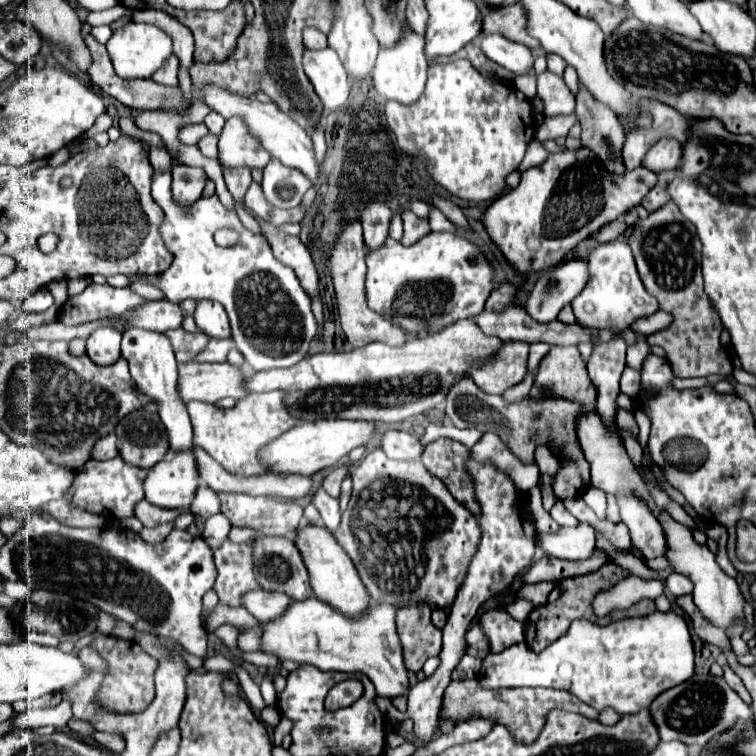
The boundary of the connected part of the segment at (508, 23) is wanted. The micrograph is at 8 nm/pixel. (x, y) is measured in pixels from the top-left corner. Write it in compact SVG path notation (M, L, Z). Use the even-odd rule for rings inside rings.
M511 4L505 8L489 8L483 14L481 34L501 34L511 42L525 44L531 50L537 50L537 40L529 38L525 32L525 16L521 16L521 4Z

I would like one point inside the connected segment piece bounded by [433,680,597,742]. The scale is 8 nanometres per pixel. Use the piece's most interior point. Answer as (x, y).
(523, 710)

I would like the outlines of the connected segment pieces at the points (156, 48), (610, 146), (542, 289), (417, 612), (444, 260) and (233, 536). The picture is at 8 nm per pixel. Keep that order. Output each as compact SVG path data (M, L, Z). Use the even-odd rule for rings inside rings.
M127 22L113 30L113 36L107 42L107 52L113 62L115 72L121 78L151 78L153 72L169 58L173 52L173 42L171 38L159 30L157 26L151 24L137 24L137 22Z
M583 84L581 92L577 94L575 114L579 116L583 128L583 146L599 158L605 172L625 174L625 164L621 158L621 150L625 144L623 126L619 124L617 116L609 108L605 108L605 104L597 104L597 100L593 100L589 92L585 92Z
M571 258L567 262L557 264L555 268L541 274L535 282L525 310L537 322L551 322L557 318L565 304L585 288L591 274L587 268L587 258Z
M425 602L417 606L403 606L395 616L397 634L403 648L405 668L419 672L427 658L441 650L441 630L431 622L431 608Z
M431 232L423 236L413 246L403 246L393 238L387 238L385 244L377 250L371 250L365 258L367 262L367 280L365 280L365 298L367 306L399 326L409 338L433 336L445 326L455 324L461 318L477 316L489 294L493 292L493 266L483 256L483 252L463 236L449 232Z
M233 528L231 532L229 532L229 540L231 542L253 542L253 536L255 536L255 532L253 530L247 530L247 528Z

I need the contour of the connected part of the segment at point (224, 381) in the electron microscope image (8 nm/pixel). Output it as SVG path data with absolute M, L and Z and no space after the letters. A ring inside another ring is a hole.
M187 362L179 364L179 378L177 378L177 392L183 404L191 400L203 402L219 402L225 396L243 398L247 392L241 388L243 384L243 370L231 366L229 362L223 364L201 364L201 362Z

